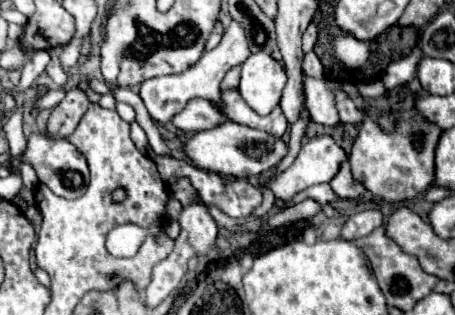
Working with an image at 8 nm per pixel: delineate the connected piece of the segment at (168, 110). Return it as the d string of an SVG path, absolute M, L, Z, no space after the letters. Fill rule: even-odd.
M232 22L226 30L224 30L224 36L222 36L222 42L210 50L210 52L204 52L202 58L192 64L188 70L180 72L180 74L170 74L170 76L158 76L158 78L150 78L146 82L142 82L140 86L140 98L144 100L146 104L146 110L148 114L152 116L154 122L158 124L166 124L166 122L172 122L172 118L182 112L186 108L186 104L194 98L206 98L208 102L214 102L218 106L222 106L222 94L220 94L220 82L224 78L224 74L234 68L234 66L240 66L244 64L244 60L250 56L250 50L248 50L248 42L246 42L246 34L244 30L240 28L240 24Z

